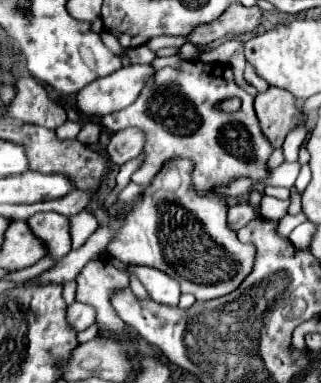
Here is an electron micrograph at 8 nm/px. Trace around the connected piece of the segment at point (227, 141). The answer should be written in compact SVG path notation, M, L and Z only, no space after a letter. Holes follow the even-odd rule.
M183 62L181 70L157 70L155 78L147 82L137 102L133 102L125 110L103 116L101 124L111 132L119 132L127 126L135 126L147 132L147 158L143 166L131 176L131 182L135 184L149 186L159 166L163 166L163 162L171 158L191 158L195 162L193 182L197 190L213 190L215 186L233 182L237 178L251 178L257 182L253 186L253 192L259 192L263 196L265 186L261 184L261 180L269 174L267 160L273 152L273 146L259 128L253 102L255 98L233 80L229 64ZM233 96L243 100L243 108L239 112L223 114L215 110L217 102Z

